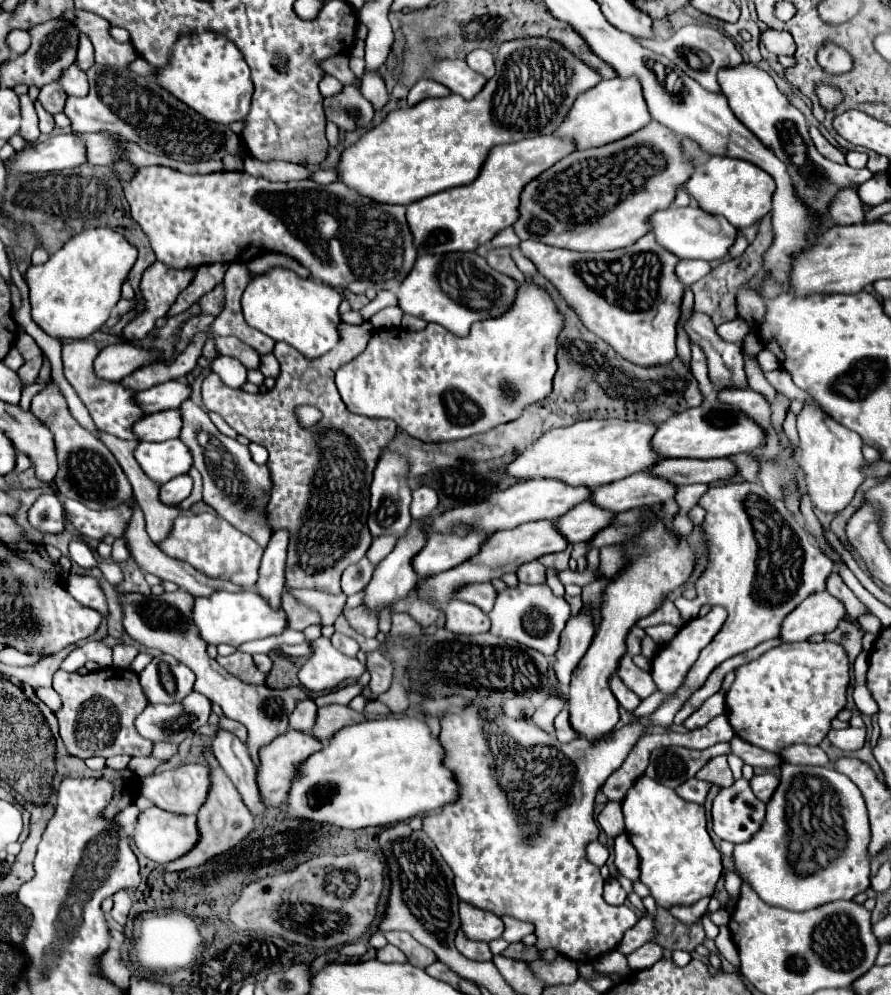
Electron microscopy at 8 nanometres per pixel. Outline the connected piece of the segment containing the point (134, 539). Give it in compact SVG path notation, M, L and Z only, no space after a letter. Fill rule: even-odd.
M134 503L134 523L130 523L130 531L126 531L124 539L128 541L128 547L130 547L130 551L132 551L134 561L140 563L140 569L144 569L144 571L148 571L148 573L160 577L162 581L172 581L174 585L178 585L180 589L188 591L188 593L194 595L194 597L210 597L212 593L216 593L216 591L220 591L220 589L226 589L226 591L242 591L242 587L238 587L238 585L234 585L234 583L230 583L230 581L210 579L210 577L206 577L206 575L194 571L188 563L182 563L182 561L178 561L178 559L170 559L168 555L162 555L162 551L158 551L158 545L152 543L152 539L148 537L146 529L144 529L144 515L142 515L142 511L140 511L140 507L138 507L136 503Z

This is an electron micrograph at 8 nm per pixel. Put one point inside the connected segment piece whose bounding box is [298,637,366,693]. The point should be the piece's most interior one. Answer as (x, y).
(327, 667)

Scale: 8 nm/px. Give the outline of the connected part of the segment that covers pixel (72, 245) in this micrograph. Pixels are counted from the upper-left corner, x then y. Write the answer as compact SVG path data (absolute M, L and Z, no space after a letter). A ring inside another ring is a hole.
M92 227L74 235L62 249L52 253L44 265L28 269L28 289L32 319L54 339L86 339L100 329L120 301L120 289L126 281L138 249L124 235L110 227Z

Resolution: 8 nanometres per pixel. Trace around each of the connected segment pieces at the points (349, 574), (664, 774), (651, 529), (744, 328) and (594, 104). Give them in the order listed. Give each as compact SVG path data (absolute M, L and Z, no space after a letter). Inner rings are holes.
M362 557L358 563L350 565L342 575L342 591L346 595L354 595L354 593L362 591L370 583L374 569L376 569L376 565L370 563L368 557Z
M716 743L702 751L682 749L682 747L662 747L652 751L650 765L646 769L646 775L666 787L678 787L686 779L694 777L712 757L716 755L728 755L730 743Z
M650 517L648 529L642 537L636 539L636 547L628 547L630 565L614 579L604 593L602 605L602 623L594 635L592 645L588 647L586 655L578 663L572 673L570 693L568 693L568 711L570 711L570 725L578 737L588 741L598 741L608 735L614 725L618 723L618 701L612 697L608 687L608 677L616 673L618 659L626 653L626 635L630 627L636 625L638 619L650 615L660 601L666 597L668 591L674 591L682 585L694 567L694 555L686 541L676 539L664 523L656 517Z
M736 317L736 319L728 321L728 323L722 323L716 331L718 331L718 335L722 335L722 339L742 343L744 337L748 335L748 323L742 317Z
M614 77L600 81L590 91L578 95L574 107L570 109L570 115L566 117L566 123L558 127L556 135L570 137L576 141L578 149L586 149L586 147L600 147L612 143L614 139L632 135L646 123L650 123L650 113L638 77Z

